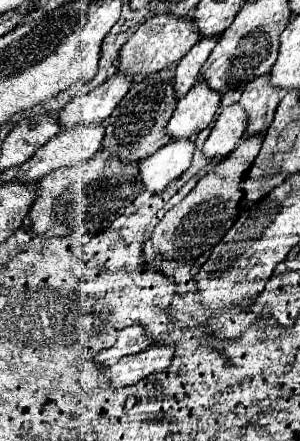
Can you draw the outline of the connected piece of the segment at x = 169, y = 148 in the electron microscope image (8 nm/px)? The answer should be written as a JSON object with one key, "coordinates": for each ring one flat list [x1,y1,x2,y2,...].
{"coordinates":[[176,140,140,162,140,182,152,194,162,192,172,180,180,178,192,160,194,142]]}

